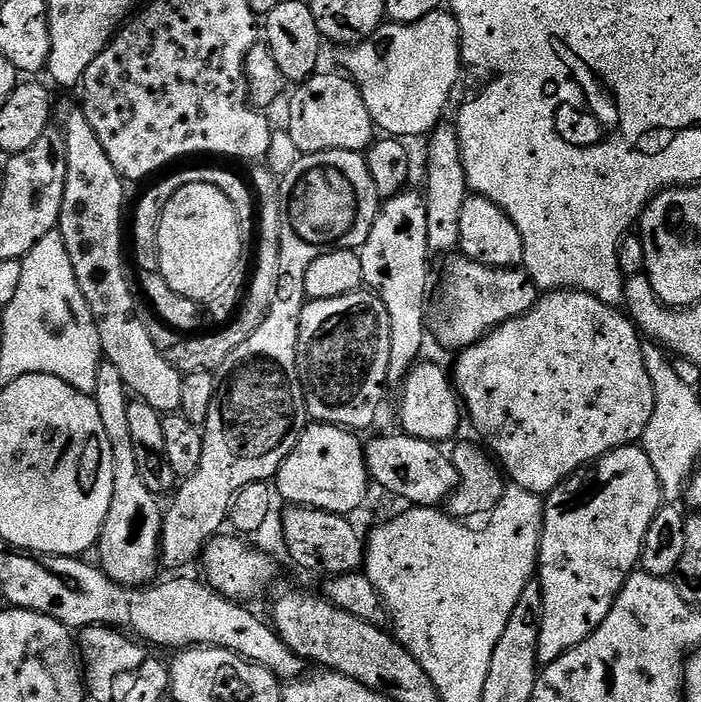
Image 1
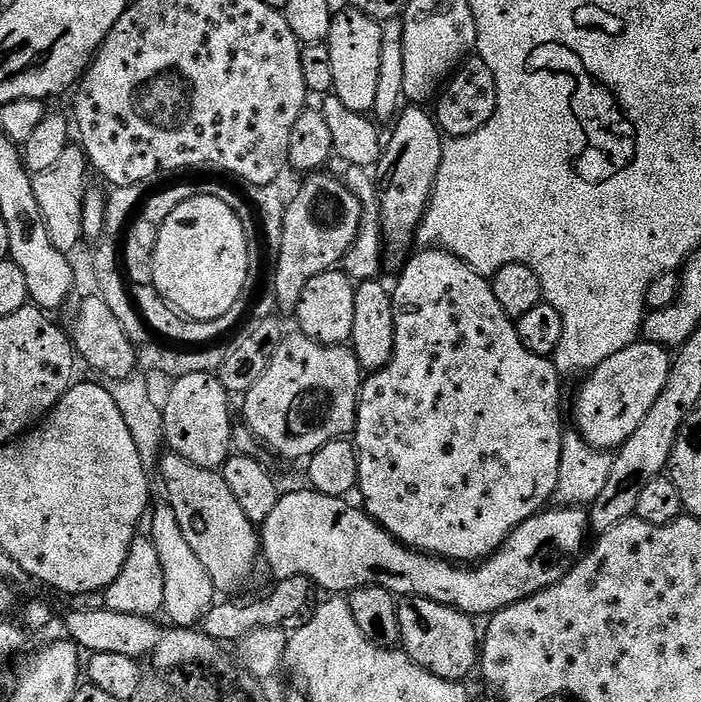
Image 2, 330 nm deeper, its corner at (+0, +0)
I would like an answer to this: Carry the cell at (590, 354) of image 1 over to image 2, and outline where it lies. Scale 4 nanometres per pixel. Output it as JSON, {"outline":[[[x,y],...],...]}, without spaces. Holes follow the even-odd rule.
{"outline":[[[637,342],[626,346],[626,350],[618,350],[618,354],[606,358],[606,362],[583,377],[584,385],[576,396],[575,431],[595,448],[621,448],[626,438],[638,430],[642,418],[650,414],[650,406],[658,402],[658,394],[662,394],[662,386],[666,386],[671,369],[672,356],[661,344]]]}

